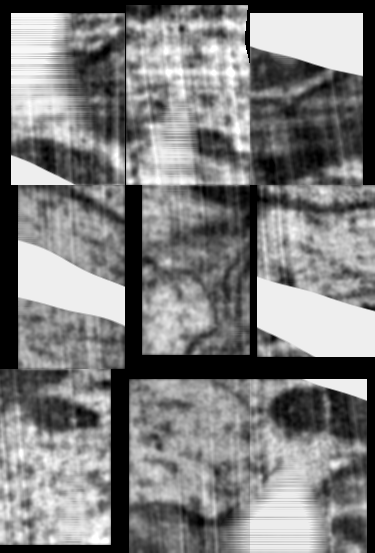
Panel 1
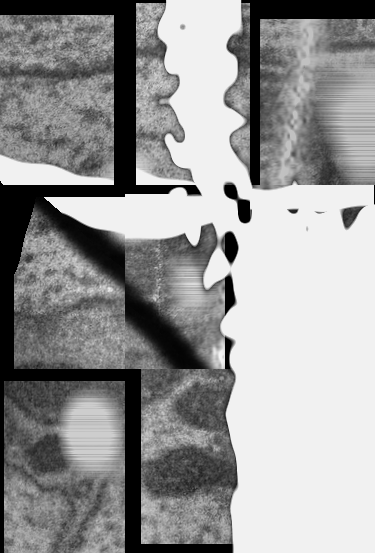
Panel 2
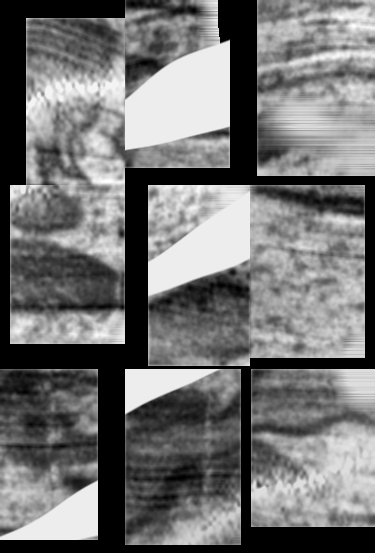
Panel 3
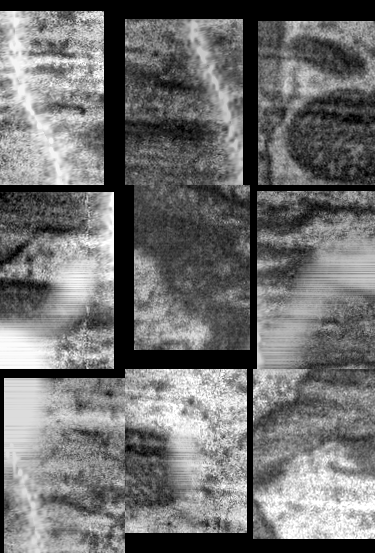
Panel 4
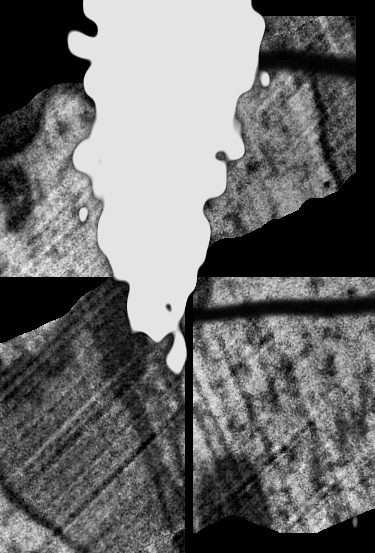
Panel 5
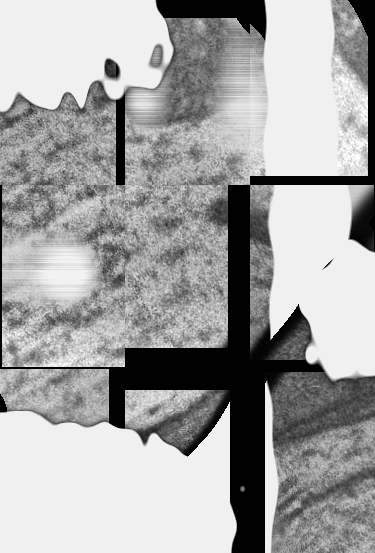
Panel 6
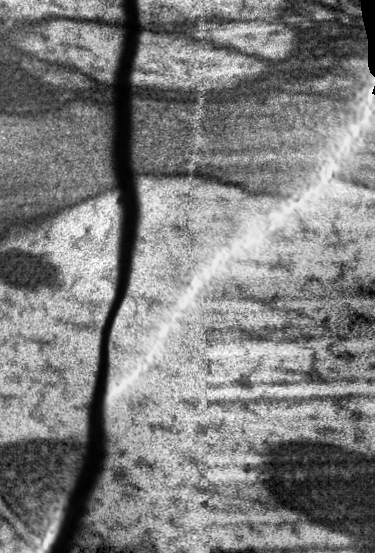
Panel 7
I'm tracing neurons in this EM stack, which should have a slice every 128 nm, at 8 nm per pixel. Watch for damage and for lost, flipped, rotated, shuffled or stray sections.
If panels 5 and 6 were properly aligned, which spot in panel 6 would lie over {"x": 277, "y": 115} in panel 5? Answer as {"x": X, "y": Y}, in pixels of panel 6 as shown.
{"x": 60, "y": 414}

